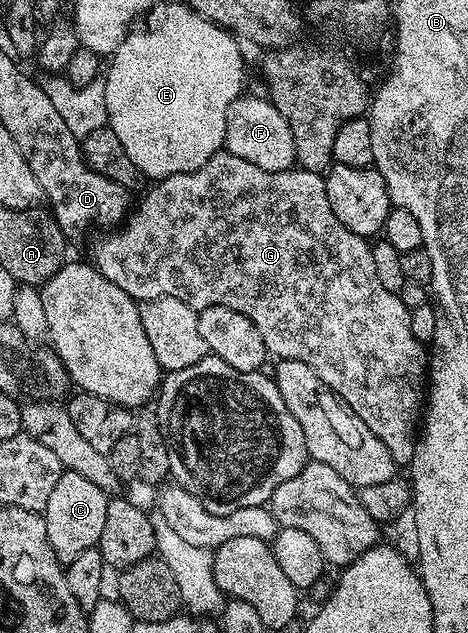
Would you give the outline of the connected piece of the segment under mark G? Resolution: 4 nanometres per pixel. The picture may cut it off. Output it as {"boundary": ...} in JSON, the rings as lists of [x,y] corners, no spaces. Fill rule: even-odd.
{"boundary":[[[221,151],[215,153],[198,171],[179,173],[169,177],[161,177],[156,185],[140,202],[135,202],[122,227],[108,231],[96,245],[94,264],[103,277],[110,279],[126,295],[130,295],[138,303],[153,301],[159,297],[182,299],[194,310],[206,307],[230,307],[230,311],[238,311],[238,315],[246,315],[254,327],[258,327],[258,335],[262,335],[262,343],[266,343],[269,354],[273,358],[286,361],[306,363],[322,379],[322,383],[331,389],[349,409],[352,409],[382,444],[386,451],[396,460],[397,466],[411,466],[416,454],[418,426],[422,421],[422,406],[426,401],[426,382],[430,377],[430,357],[426,352],[425,342],[419,341],[411,326],[412,310],[402,303],[399,293],[386,291],[382,282],[374,272],[374,255],[372,245],[365,238],[354,235],[350,227],[338,223],[338,215],[330,207],[330,199],[326,196],[326,183],[323,176],[314,169],[293,167],[286,171],[262,171],[262,167],[254,167],[254,163],[246,163],[246,159],[238,159],[238,155]]]}

